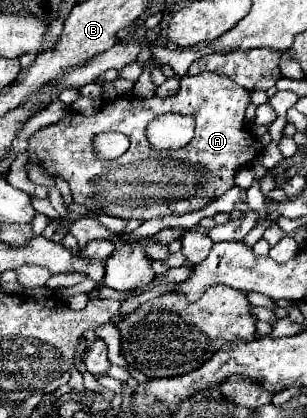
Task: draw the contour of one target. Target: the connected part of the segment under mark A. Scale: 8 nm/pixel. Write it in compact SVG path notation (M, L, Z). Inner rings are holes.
M203 72L199 76L183 76L181 90L175 96L167 98L133 98L123 96L113 102L103 104L103 108L95 116L83 116L75 112L67 112L67 118L36 131L28 140L27 150L31 153L27 163L40 166L52 178L63 176L71 188L71 196L75 204L85 206L93 216L107 214L121 220L151 220L165 216L181 216L205 208L219 196L223 196L231 186L235 186L235 174L241 166L257 157L257 150L262 150L260 140L245 130L245 111L250 104L250 92L241 88L231 80L225 80L219 74ZM177 112L195 118L195 136L193 140L179 150L155 150L147 140L147 126L153 118ZM101 132L123 132L129 136L129 150L115 160L99 160L93 148L93 138Z

